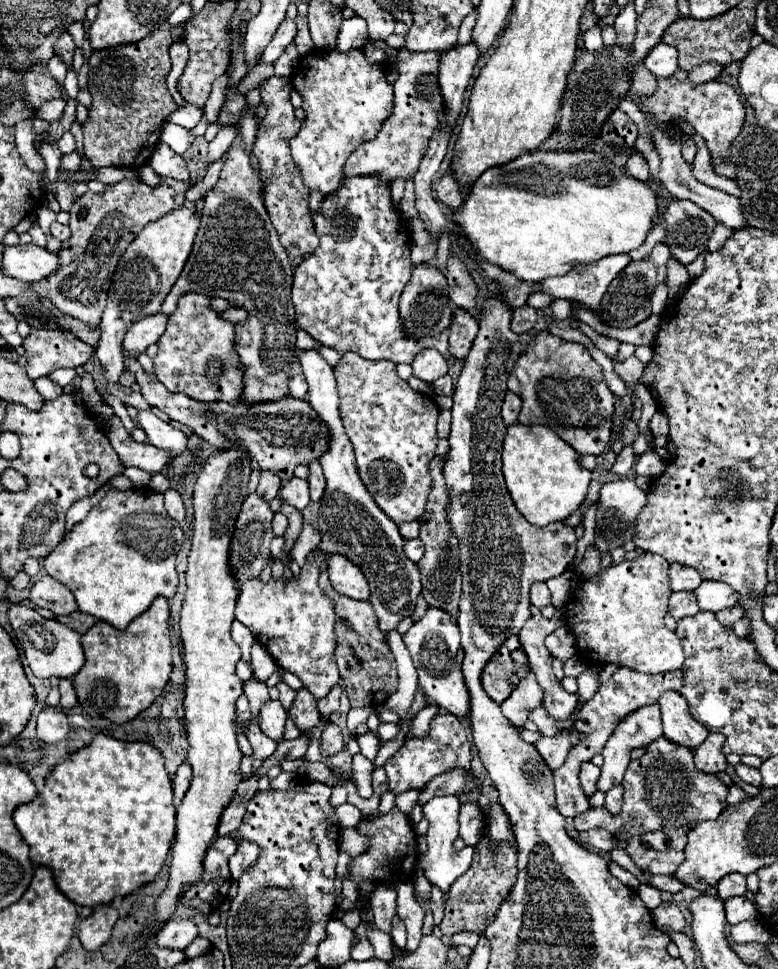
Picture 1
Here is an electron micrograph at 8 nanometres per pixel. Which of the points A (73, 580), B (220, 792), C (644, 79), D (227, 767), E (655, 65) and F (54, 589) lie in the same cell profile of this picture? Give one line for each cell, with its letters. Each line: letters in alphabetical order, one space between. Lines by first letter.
A
B D
C
E
F

